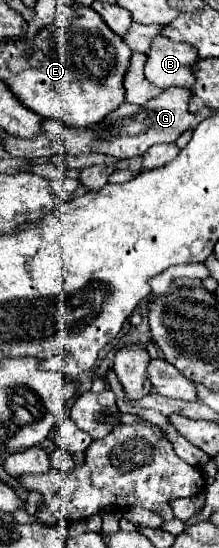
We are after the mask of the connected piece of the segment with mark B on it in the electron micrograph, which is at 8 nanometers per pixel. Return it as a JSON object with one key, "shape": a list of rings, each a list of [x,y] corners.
{"shape":[[[156,36],[148,52],[146,78],[162,88],[184,86],[190,88],[196,84],[196,62],[200,56],[194,46],[174,42],[164,36]]]}

